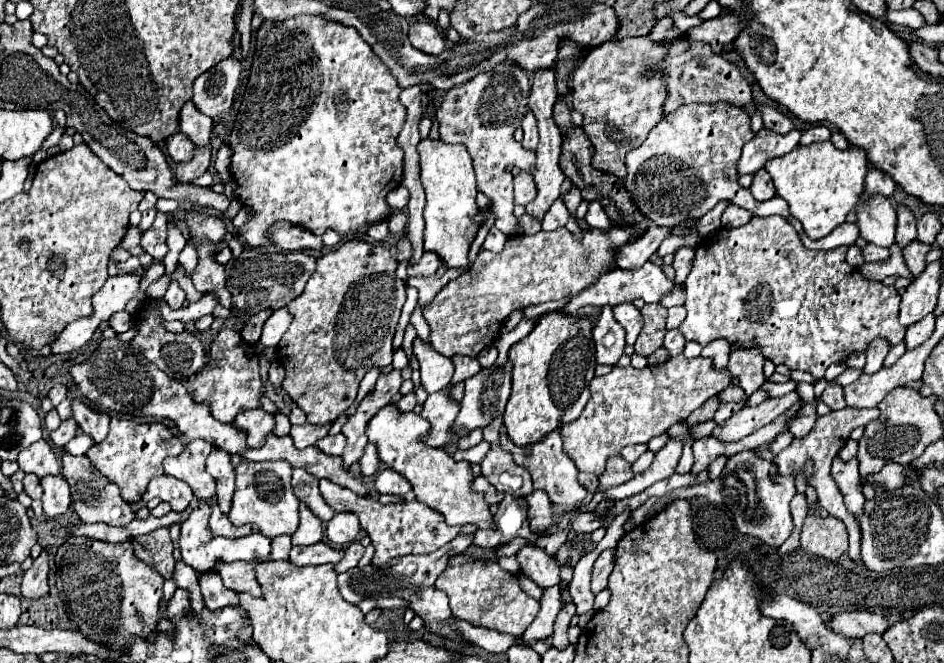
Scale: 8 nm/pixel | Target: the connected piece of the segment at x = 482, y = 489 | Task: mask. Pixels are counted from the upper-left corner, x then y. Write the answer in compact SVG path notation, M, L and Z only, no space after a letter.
M478 475L478 477L474 477L474 481L472 481L472 485L470 485L474 491L478 491L478 493L488 493L490 495L490 499L492 499L492 493L498 493L496 489L494 489L494 485L490 485L482 475Z

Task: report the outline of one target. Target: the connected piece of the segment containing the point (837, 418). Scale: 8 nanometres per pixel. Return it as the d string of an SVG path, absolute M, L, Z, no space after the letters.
M844 407L840 411L830 411L828 415L822 415L818 417L814 429L808 433L808 437L804 439L794 439L780 455L776 455L776 465L778 465L778 473L782 475L794 475L798 469L804 469L804 463L808 459L814 461L814 475L810 479L810 483L816 487L818 491L818 499L822 501L824 509L838 517L840 521L844 521L844 525L848 527L848 533L850 533L850 547L848 547L848 555L850 559L856 559L860 561L860 527L854 523L852 515L846 511L844 503L842 503L842 493L836 489L836 483L830 479L830 463L832 463L832 457L838 455L838 451L842 449L842 445L850 439L850 433L856 429L856 427L866 427L870 421L878 419L880 411L878 409L856 409L856 407Z

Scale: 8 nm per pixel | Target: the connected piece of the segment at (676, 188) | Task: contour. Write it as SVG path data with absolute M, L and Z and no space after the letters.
M686 105L674 111L674 115L666 115L654 131L648 133L646 141L630 151L626 155L626 167L628 175L624 179L624 187L632 195L638 209L646 215L646 219L654 221L656 225L664 227L678 227L682 223L690 223L704 213L708 213L720 199L728 199L730 203L748 209L754 217L770 217L780 215L784 219L790 217L788 203L784 199L768 199L768 201L756 201L748 189L742 189L738 185L738 175L734 171L738 155L742 153L742 147L754 137L750 131L750 113L742 111L740 107L722 107L718 105Z

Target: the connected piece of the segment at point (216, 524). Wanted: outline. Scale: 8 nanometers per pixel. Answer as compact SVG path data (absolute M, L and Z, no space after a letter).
M214 497L214 499L208 499L206 505L212 509L210 519L208 519L208 527L210 527L210 531L212 531L214 535L228 537L228 539L238 539L238 537L246 537L246 535L250 535L250 533L260 533L258 527L234 527L234 525L230 523L228 515L220 511L216 497Z

